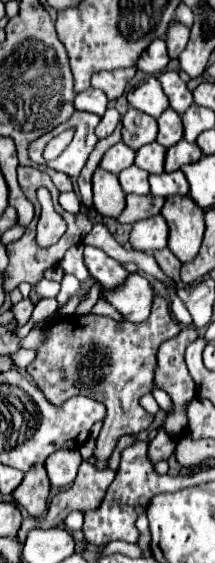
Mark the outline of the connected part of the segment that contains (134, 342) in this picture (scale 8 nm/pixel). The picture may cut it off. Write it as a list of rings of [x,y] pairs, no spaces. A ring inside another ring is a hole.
[[[162,296],[154,300],[154,308],[148,320],[134,324],[134,322],[116,322],[108,316],[68,316],[54,324],[44,340],[42,330],[32,328],[26,338],[22,338],[22,348],[36,348],[36,360],[26,368],[28,374],[36,380],[44,396],[54,404],[60,406],[68,398],[76,396],[78,392],[100,400],[106,406],[104,428],[96,440],[94,456],[98,458],[96,468],[104,470],[106,460],[112,454],[116,440],[124,434],[140,434],[152,424],[152,414],[148,414],[140,406],[140,398],[152,392],[152,376],[156,364],[156,352],[162,342],[174,338],[180,332],[180,324],[176,322],[170,306]],[[82,386],[96,386],[98,390],[82,388]]]

